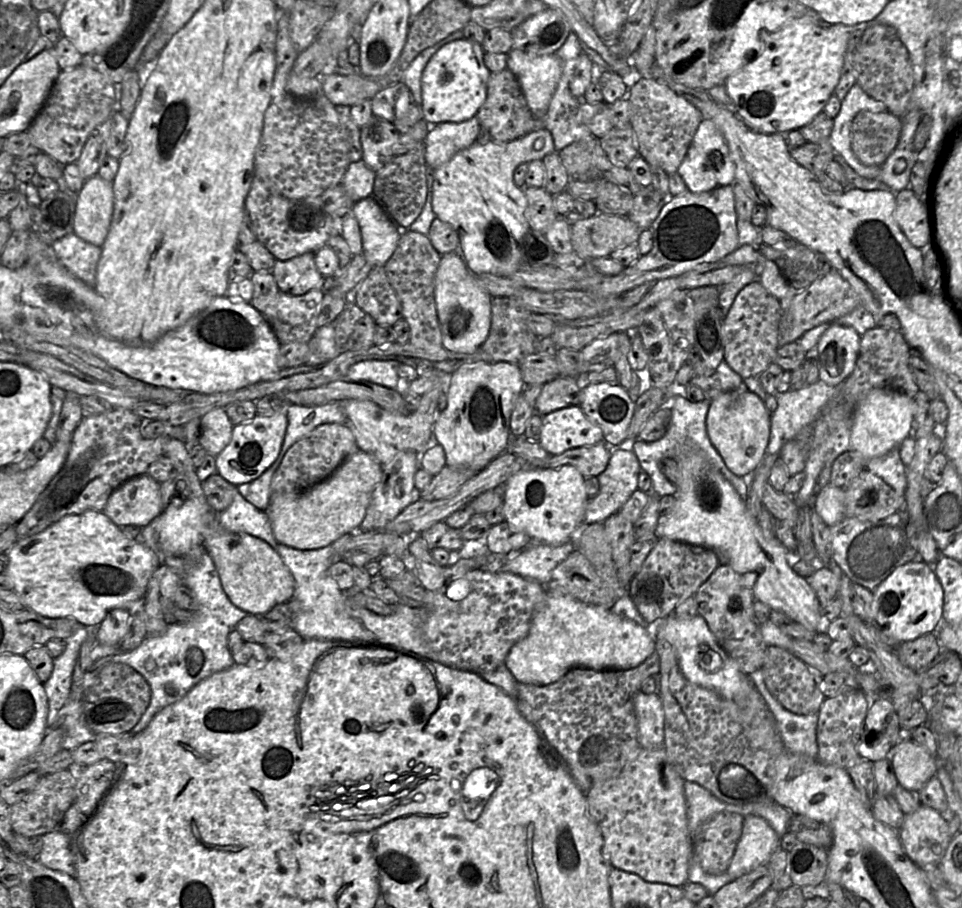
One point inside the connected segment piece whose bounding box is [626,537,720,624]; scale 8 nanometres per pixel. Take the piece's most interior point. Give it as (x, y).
(673, 571)

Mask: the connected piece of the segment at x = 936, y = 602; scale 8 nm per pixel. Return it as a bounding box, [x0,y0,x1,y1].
[872,560,944,643]

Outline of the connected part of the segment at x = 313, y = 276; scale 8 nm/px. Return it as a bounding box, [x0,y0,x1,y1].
[272,252,325,295]

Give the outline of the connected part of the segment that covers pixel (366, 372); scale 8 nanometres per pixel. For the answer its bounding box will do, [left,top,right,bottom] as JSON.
[346,360,402,390]

